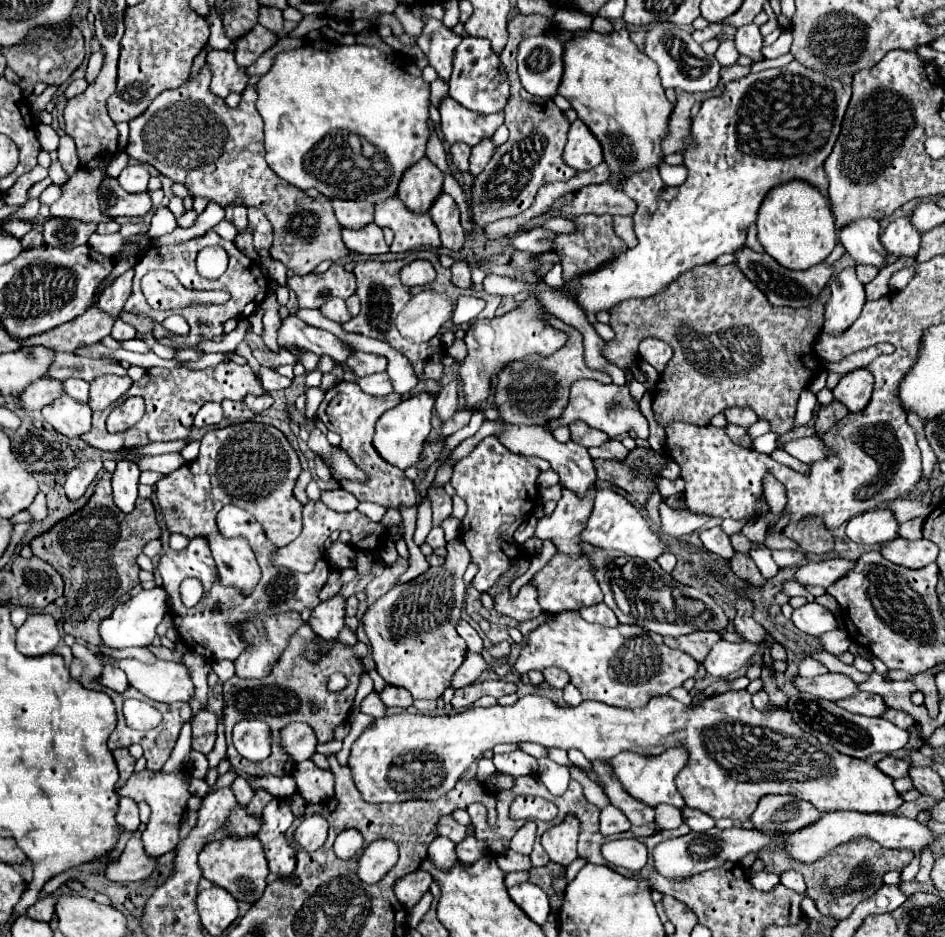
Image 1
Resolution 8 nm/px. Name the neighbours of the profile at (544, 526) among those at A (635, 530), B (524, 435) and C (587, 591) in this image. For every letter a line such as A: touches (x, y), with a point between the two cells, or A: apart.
A: touches (588, 518)
B: touches (575, 493)
C: touches (569, 555)

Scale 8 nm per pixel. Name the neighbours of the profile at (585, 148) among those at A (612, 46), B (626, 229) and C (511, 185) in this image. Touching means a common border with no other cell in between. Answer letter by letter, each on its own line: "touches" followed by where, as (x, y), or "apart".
A: touches (594, 137)
B: apart
C: touches (563, 149)

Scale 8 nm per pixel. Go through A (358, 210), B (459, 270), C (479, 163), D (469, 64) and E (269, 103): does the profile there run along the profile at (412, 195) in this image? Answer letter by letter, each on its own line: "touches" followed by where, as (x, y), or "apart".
A: apart
B: apart
C: apart
D: apart
E: touches (405, 171)

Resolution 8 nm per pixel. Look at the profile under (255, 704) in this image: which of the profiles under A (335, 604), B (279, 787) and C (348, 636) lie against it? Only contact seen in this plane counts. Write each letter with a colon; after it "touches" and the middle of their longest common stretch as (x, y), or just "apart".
A: touches (311, 628)
B: touches (263, 775)
C: touches (345, 646)

